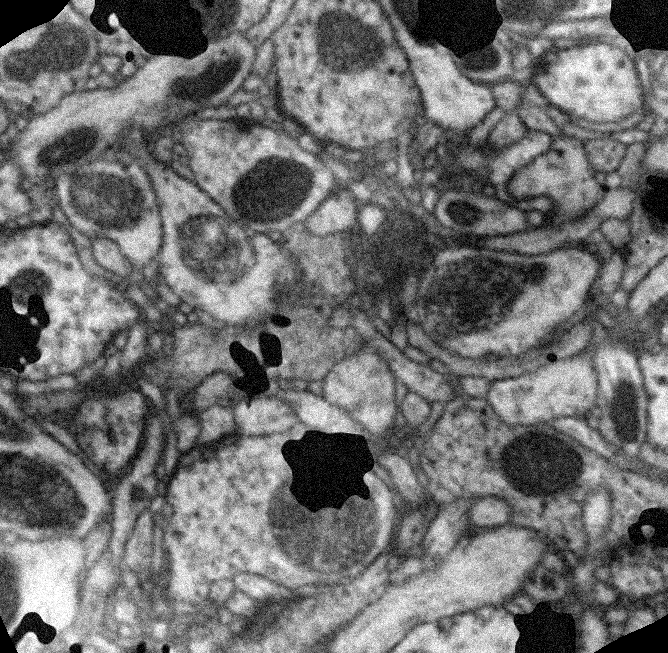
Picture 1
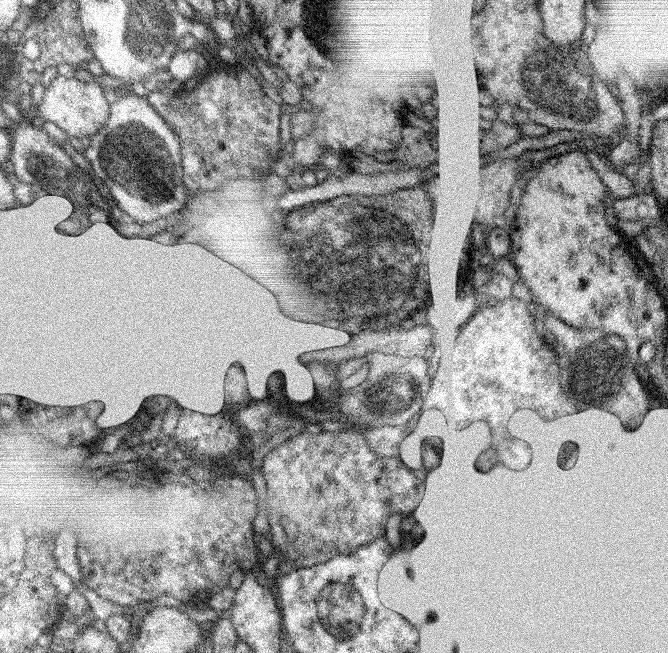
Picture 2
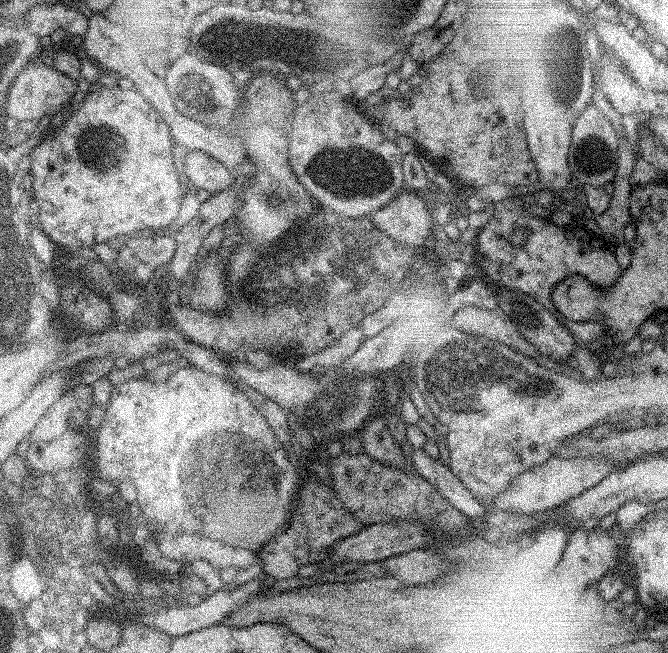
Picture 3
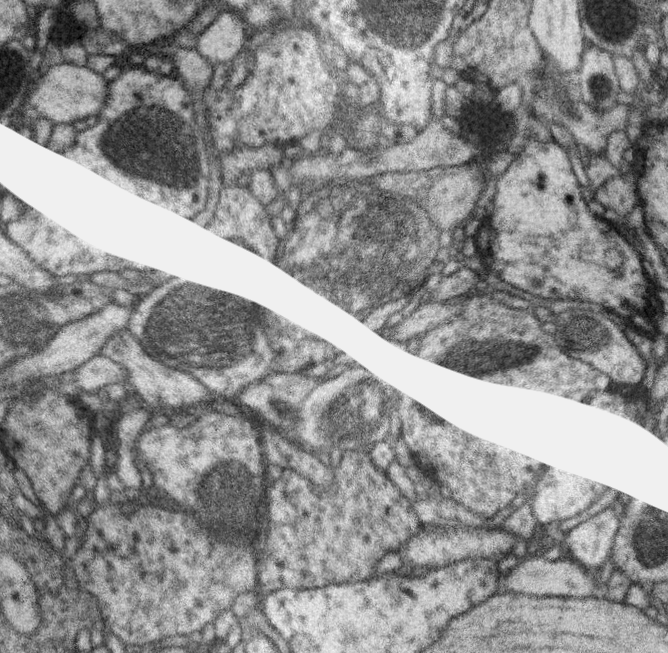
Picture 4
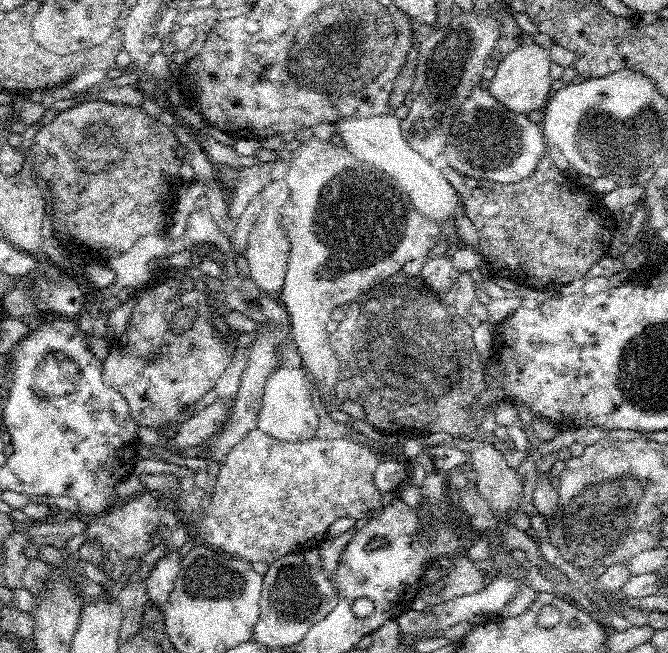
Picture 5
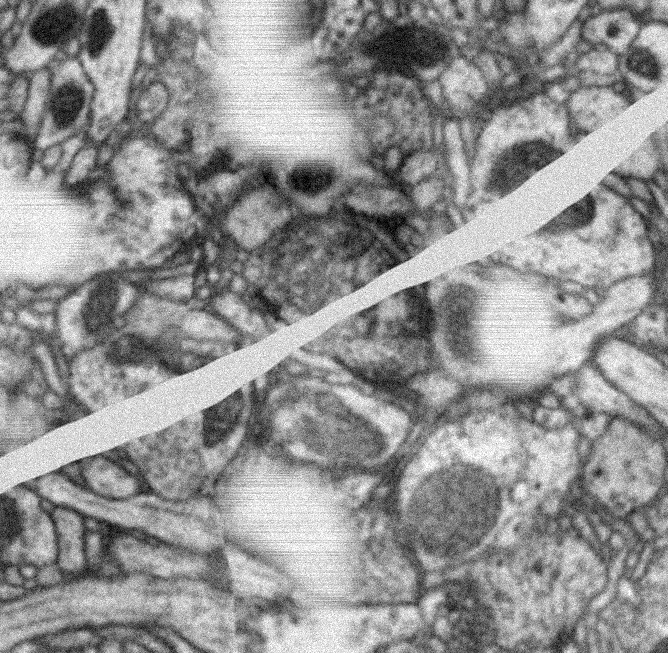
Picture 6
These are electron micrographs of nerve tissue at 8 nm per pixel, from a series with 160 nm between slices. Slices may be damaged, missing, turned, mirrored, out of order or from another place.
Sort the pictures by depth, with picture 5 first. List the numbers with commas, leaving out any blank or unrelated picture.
5, 2, 4, 6, 3, 1

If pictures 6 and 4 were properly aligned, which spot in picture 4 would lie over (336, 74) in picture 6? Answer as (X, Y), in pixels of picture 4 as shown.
(345, 57)

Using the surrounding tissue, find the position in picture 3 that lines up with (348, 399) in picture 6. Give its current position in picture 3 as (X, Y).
(334, 372)

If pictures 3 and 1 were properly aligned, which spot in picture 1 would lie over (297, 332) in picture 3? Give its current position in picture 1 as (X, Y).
(305, 350)

